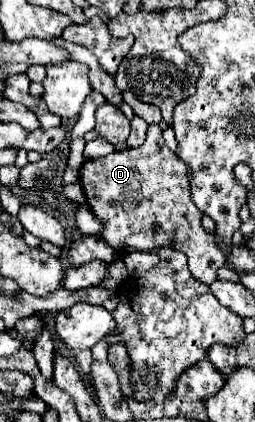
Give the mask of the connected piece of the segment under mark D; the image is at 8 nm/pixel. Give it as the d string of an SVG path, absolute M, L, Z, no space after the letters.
M157 124L149 126L147 140L141 148L113 152L103 158L87 160L79 170L79 180L85 190L87 206L103 224L103 230L99 232L101 240L107 242L111 248L115 248L119 254L125 254L131 250L153 252L155 248L173 246L177 242L177 250L189 256L189 270L195 280L203 284L213 284L213 280L217 280L217 270L225 264L225 258L215 244L215 236L207 234L201 226L203 212L199 212L199 208L195 208L195 202L191 200L187 166L165 146L161 128Z

